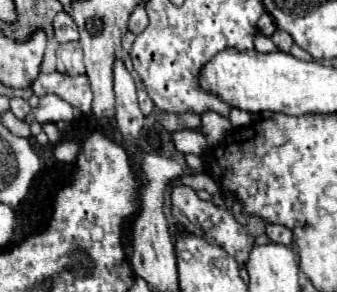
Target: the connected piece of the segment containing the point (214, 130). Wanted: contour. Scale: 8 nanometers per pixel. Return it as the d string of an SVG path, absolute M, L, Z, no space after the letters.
M204 112L200 114L200 130L210 138L210 148L216 146L222 138L224 138L224 132L228 132L232 126L230 126L230 120L226 116L220 116L218 112Z

